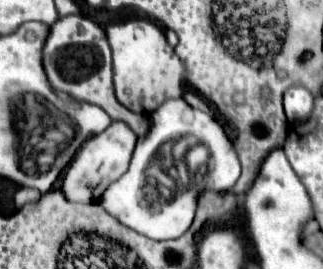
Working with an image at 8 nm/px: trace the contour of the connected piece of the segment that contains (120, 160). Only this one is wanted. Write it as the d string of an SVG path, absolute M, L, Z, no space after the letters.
M112 122L102 134L88 138L68 166L68 172L62 184L62 192L66 194L66 198L72 202L84 202L84 204L98 202L104 190L128 170L134 144L136 144L134 132L122 122Z

